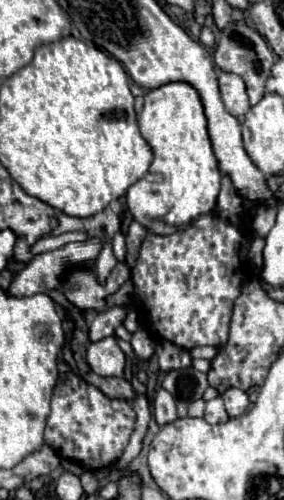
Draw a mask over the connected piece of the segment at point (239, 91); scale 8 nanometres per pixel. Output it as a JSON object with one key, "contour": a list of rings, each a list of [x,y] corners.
{"contour":[[[220,73],[218,83],[220,83],[220,95],[226,105],[226,111],[234,117],[244,115],[250,109],[250,101],[248,101],[242,77],[234,73]]]}

